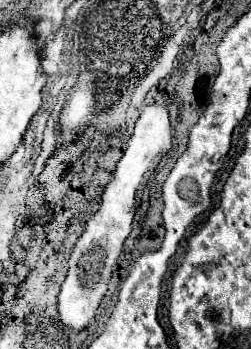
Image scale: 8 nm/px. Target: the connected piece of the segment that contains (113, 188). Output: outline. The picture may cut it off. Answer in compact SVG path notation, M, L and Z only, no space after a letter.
M152 104L146 106L136 122L136 128L128 140L128 148L120 158L112 180L104 188L102 202L98 212L86 222L82 236L78 238L70 258L68 258L68 274L58 294L58 314L60 322L72 330L84 330L96 316L96 310L108 290L108 282L112 278L112 268L122 254L120 238L128 238L132 218L136 208L140 206L138 192L146 186L152 172L166 156L172 146L172 130L170 130L170 116L166 106Z

